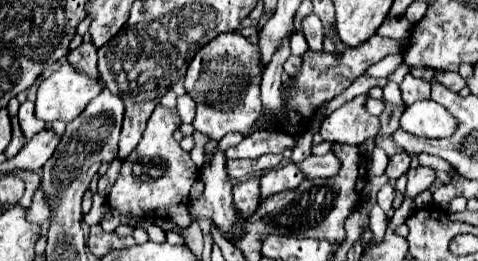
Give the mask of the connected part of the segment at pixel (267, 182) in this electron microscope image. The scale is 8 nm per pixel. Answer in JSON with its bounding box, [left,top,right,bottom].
[261,162,305,198]

